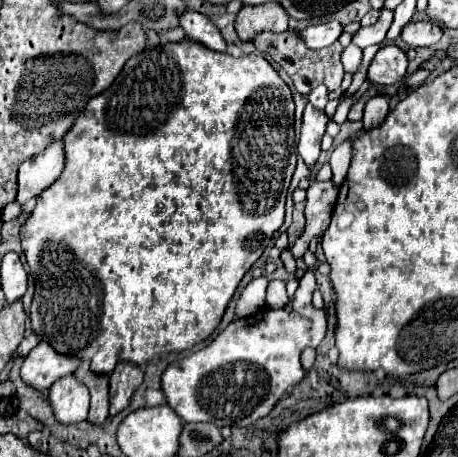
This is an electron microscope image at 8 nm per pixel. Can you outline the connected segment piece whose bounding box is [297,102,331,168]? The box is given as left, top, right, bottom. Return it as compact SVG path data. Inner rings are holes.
M309 102L303 112L303 124L301 124L301 140L297 146L299 156L305 160L309 168L313 168L315 160L321 152L321 138L325 134L325 126L329 124L329 116L317 108L313 108Z

